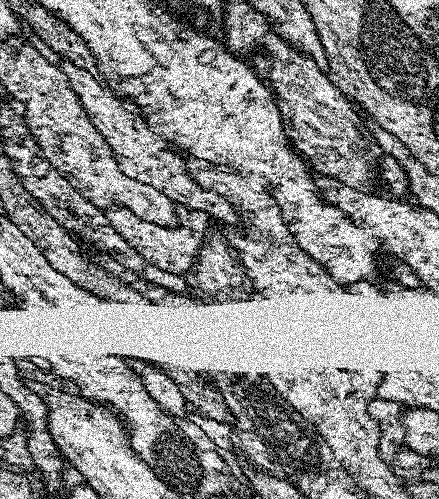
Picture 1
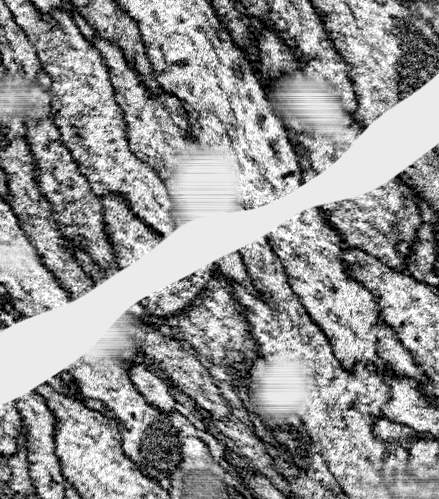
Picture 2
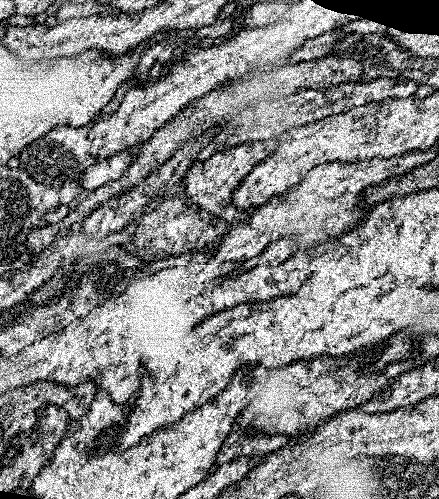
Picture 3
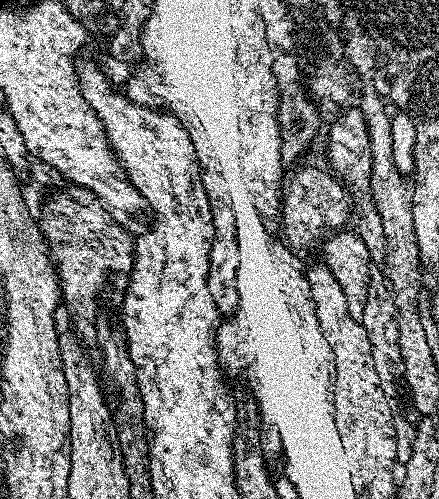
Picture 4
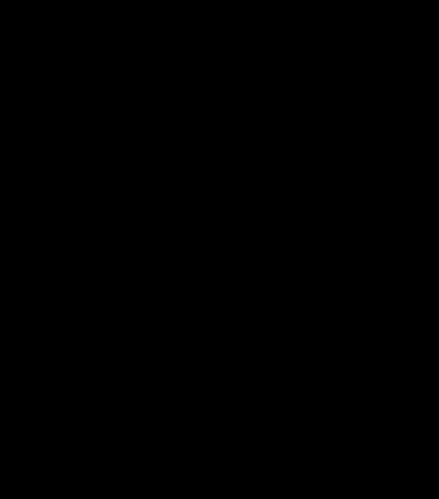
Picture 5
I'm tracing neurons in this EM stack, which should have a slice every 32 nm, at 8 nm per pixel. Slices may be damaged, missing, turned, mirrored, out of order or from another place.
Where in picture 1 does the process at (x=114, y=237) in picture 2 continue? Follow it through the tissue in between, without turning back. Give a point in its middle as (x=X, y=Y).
(x=171, y=248)

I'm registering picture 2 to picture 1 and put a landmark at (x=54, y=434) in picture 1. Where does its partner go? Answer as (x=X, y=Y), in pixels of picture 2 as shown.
(x=57, y=455)

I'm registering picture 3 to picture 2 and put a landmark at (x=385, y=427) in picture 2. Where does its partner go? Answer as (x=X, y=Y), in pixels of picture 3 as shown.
(x=91, y=388)

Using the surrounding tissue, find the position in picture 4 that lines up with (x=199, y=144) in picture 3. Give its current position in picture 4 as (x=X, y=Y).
(x=382, y=260)

